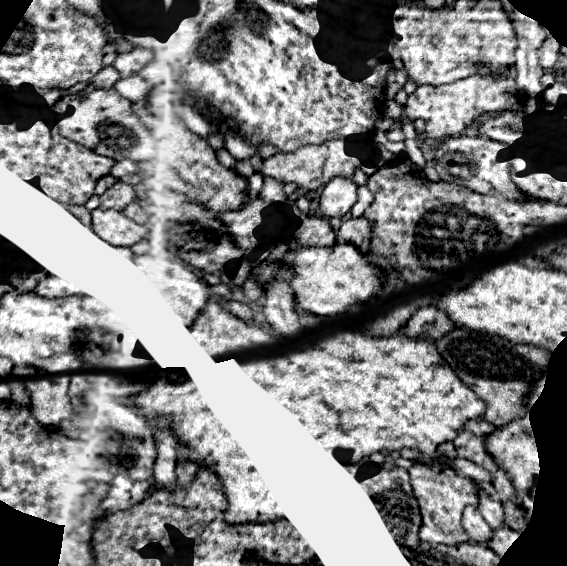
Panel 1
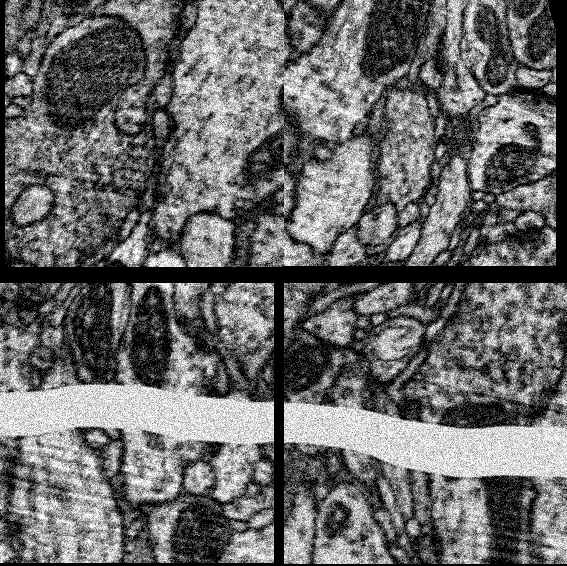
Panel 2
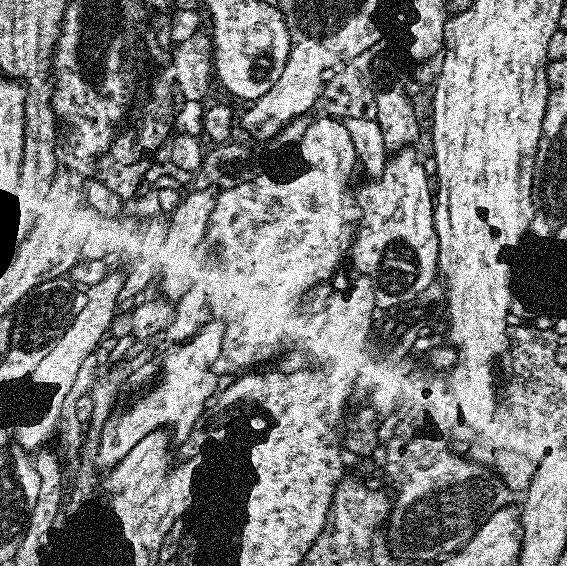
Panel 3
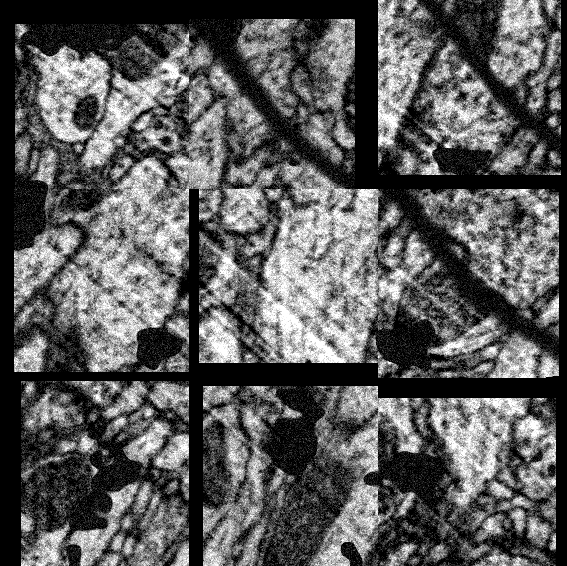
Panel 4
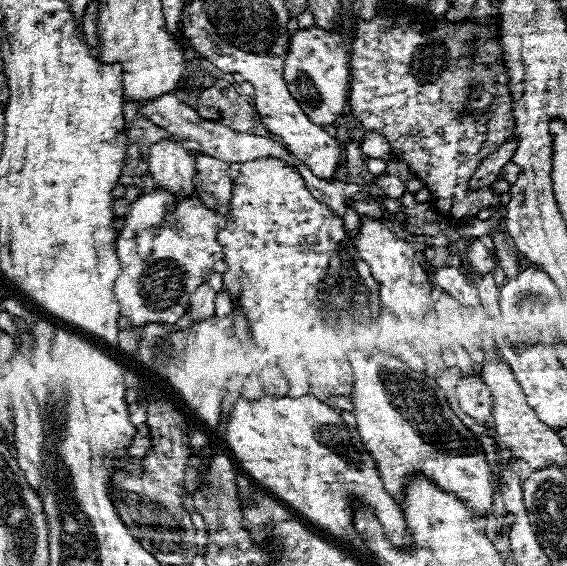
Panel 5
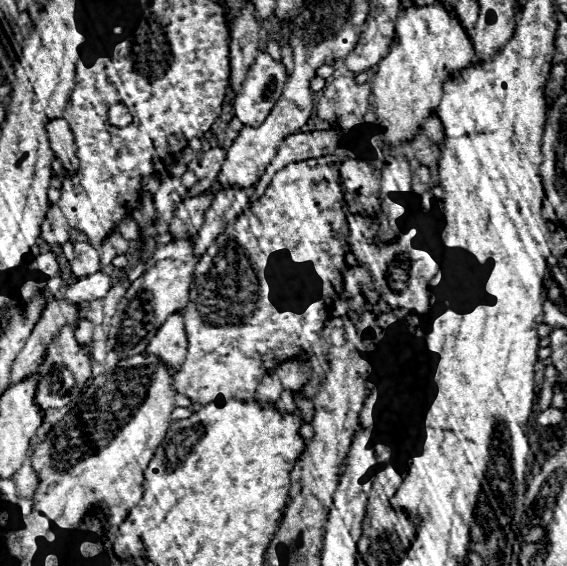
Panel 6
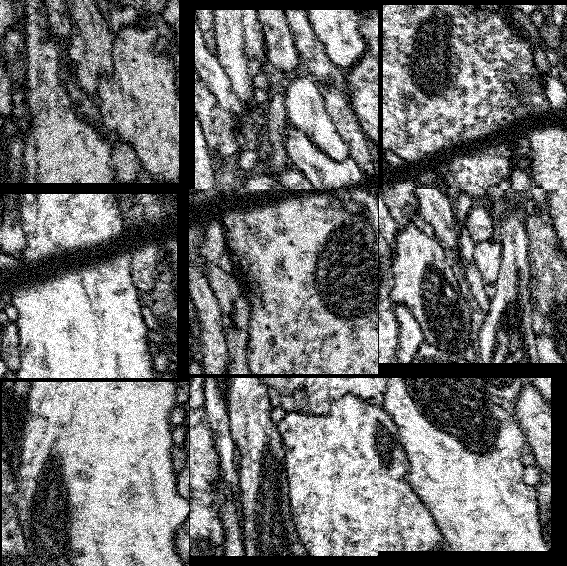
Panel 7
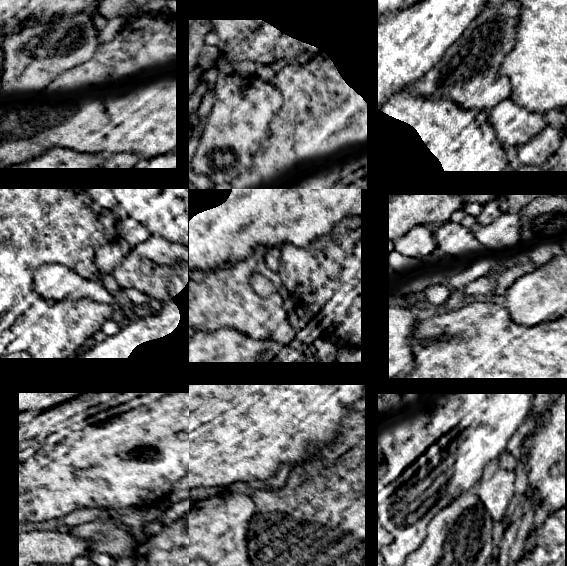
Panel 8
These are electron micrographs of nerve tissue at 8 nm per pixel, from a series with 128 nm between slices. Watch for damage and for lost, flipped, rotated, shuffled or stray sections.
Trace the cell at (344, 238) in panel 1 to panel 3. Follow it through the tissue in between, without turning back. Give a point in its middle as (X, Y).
(145, 322)

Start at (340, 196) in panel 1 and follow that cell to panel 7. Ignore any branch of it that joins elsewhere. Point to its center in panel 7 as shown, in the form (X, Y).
(487, 257)

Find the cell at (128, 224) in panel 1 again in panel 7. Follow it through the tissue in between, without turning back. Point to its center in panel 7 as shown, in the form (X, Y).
(319, 321)

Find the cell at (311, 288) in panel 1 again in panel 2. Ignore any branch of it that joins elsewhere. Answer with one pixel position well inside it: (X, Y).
(334, 193)

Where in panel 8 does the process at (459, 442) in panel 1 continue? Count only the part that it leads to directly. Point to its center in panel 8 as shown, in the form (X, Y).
(511, 125)

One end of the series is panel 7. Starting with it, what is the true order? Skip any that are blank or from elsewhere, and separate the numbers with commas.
7, 6, 5, 3, 4, 2, 8, 1

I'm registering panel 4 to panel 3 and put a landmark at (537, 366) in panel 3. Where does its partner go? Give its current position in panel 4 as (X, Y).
(518, 201)

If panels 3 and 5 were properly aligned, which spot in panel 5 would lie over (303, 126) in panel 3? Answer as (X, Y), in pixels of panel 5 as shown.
(274, 144)

